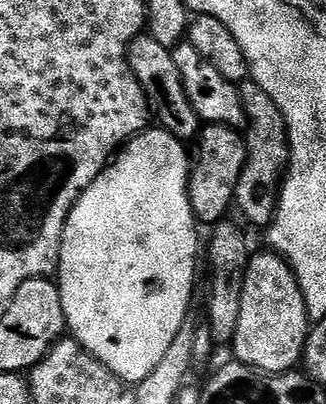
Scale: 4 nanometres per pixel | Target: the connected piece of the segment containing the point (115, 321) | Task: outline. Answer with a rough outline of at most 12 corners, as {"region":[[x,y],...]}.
{"region":[[131,138],[78,197],[69,333],[127,384],[188,321],[192,158]]}

